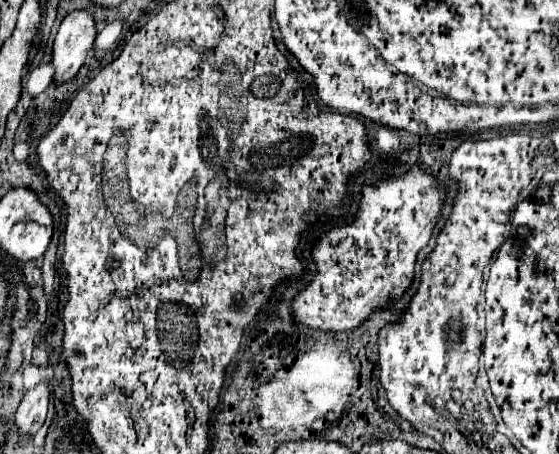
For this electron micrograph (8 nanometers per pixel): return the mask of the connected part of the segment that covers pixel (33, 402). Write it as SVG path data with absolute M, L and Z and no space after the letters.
M44 382L26 390L26 394L18 406L18 412L16 412L20 436L30 438L38 432L38 428L44 424L44 418L48 412L48 402L50 402L50 390Z

